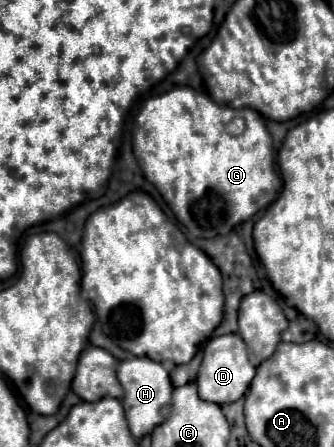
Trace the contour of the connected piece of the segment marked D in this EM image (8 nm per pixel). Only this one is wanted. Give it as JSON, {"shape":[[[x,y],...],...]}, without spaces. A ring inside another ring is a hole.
{"shape":[[[237,333],[211,337],[207,341],[205,351],[203,351],[203,361],[199,367],[199,375],[197,375],[199,397],[203,401],[211,401],[217,405],[233,403],[245,395],[253,377],[255,377],[255,367],[249,361],[247,345],[245,345],[245,341],[241,341],[241,337]]]}

